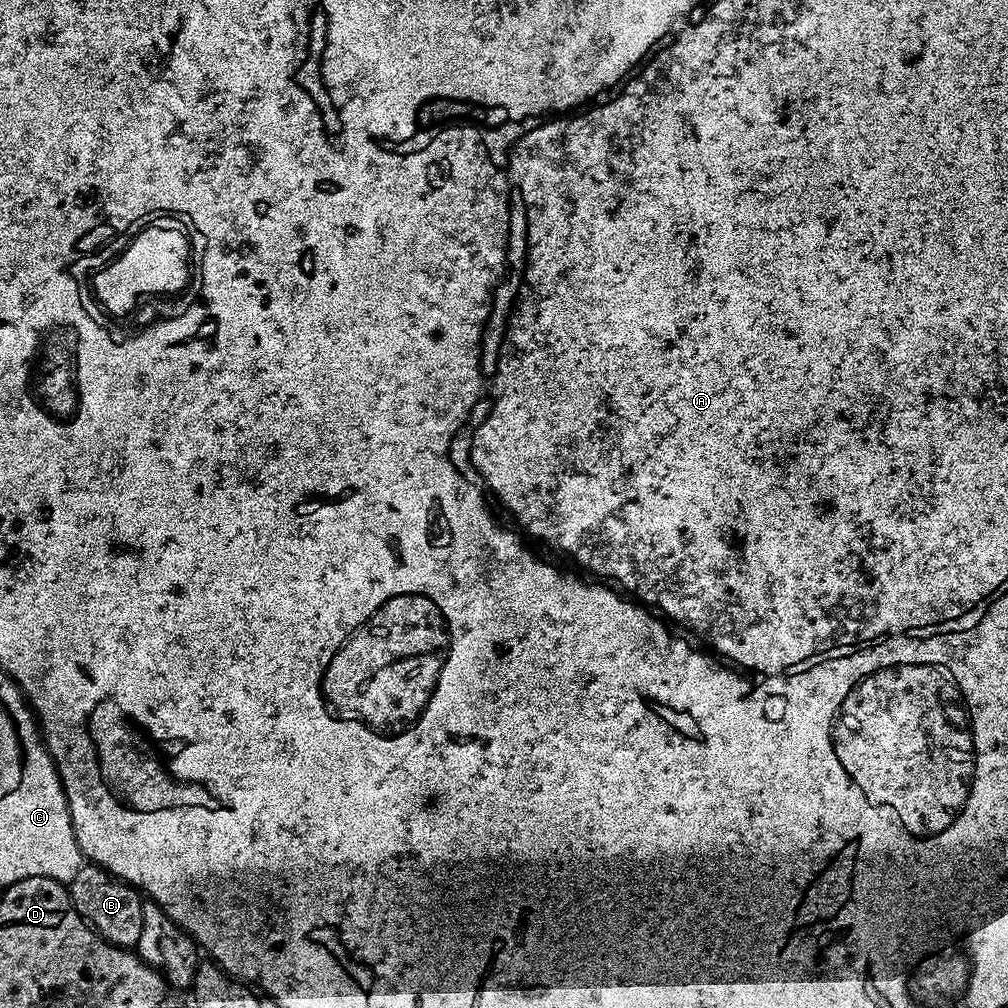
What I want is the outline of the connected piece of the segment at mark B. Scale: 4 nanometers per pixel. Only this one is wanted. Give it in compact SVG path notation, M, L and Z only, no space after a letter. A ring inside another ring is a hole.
M91 862L81 864L67 889L72 907L96 935L117 948L135 949L138 938L142 938L142 910L145 905L137 889Z

